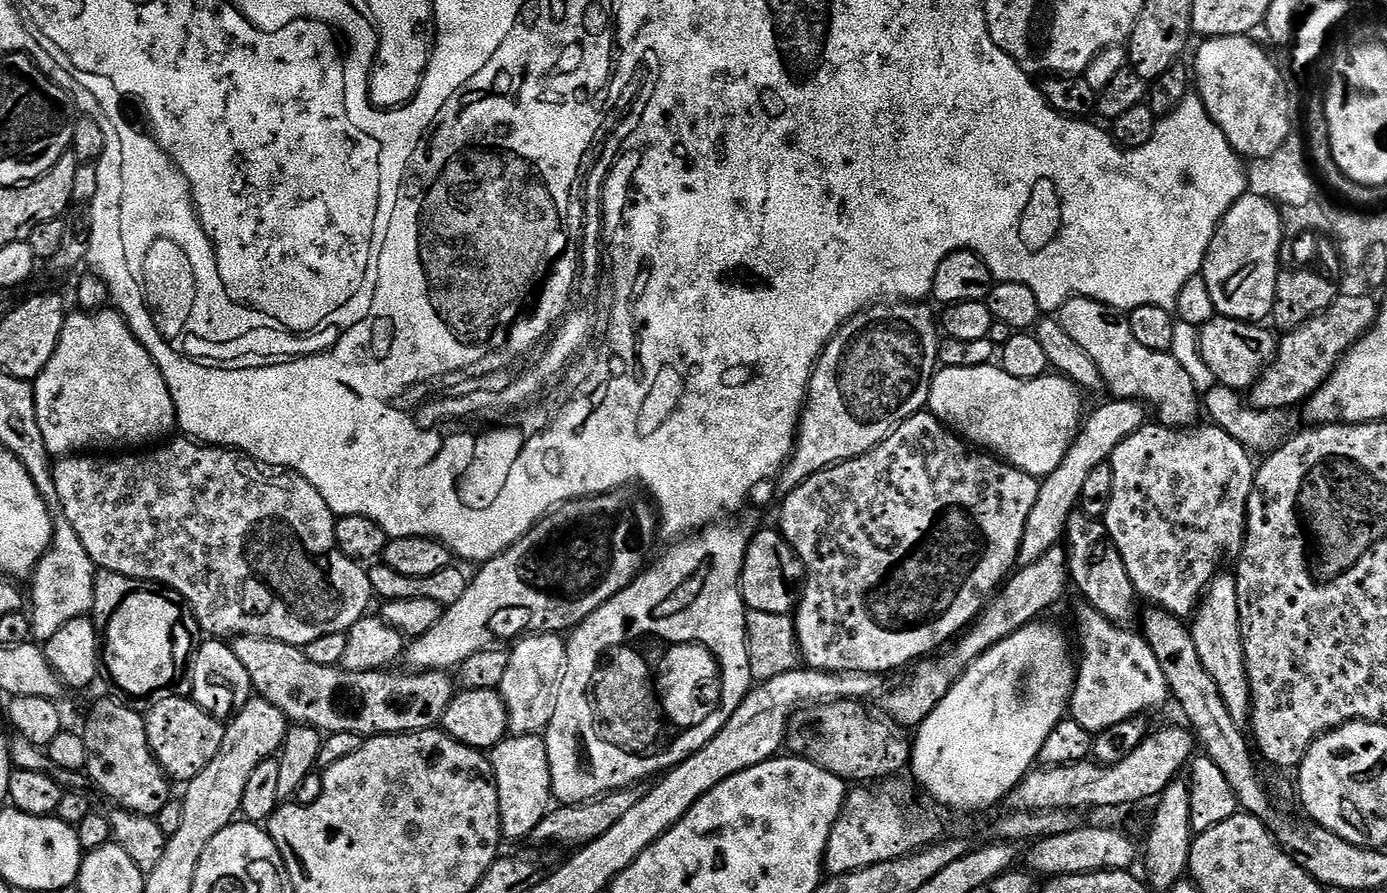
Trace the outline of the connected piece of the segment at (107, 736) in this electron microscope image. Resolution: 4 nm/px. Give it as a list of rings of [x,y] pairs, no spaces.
[[[116,700],[98,701],[84,720],[82,735],[88,755],[86,775],[93,785],[97,784],[113,800],[113,805],[155,818],[170,798],[170,781],[150,750],[144,716],[136,713],[139,711],[135,707]]]

